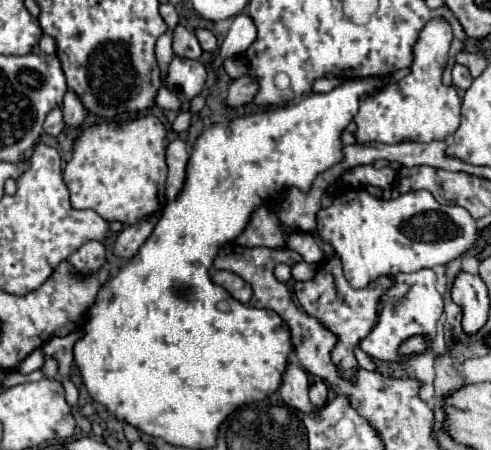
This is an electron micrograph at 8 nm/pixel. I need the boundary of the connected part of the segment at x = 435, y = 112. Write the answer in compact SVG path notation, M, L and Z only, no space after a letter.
M433 18L423 26L413 48L425 48L425 58L415 58L411 64L411 72L399 82L379 90L377 94L363 96L359 100L359 112L355 114L357 124L355 138L359 144L367 142L395 144L403 140L433 142L445 140L459 128L461 100L457 96L455 86L443 86L441 82L441 74L447 66L447 52L451 40L453 28L445 18Z

